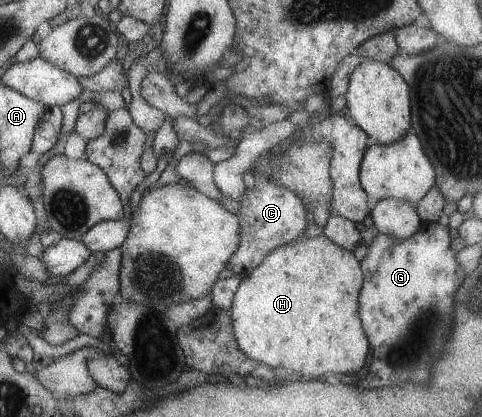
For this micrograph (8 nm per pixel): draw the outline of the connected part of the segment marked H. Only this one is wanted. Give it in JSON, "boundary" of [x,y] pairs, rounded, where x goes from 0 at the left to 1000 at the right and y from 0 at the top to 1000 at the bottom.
{"boundary":[[[666,564],[654,571],[624,571],[606,585],[591,585],[573,592],[562,607],[556,607],[556,614],[529,643],[517,652],[517,659],[504,669],[500,683],[494,688],[494,695],[488,700],[485,719],[477,741],[477,763],[483,782],[483,803],[490,808],[494,830],[500,835],[500,842],[508,847],[510,854],[517,854],[523,863],[541,868],[544,873],[556,875],[562,885],[583,885],[591,897],[591,909],[672,909],[676,902],[687,902],[693,897],[737,897],[755,892],[761,878],[761,854],[766,854],[766,815],[757,791],[751,787],[751,770],[743,748],[743,712],[747,705],[747,693],[753,683],[753,652],[749,645],[749,633],[737,619],[732,604],[720,602],[718,597],[705,595],[697,583],[691,583],[678,566]]]}

